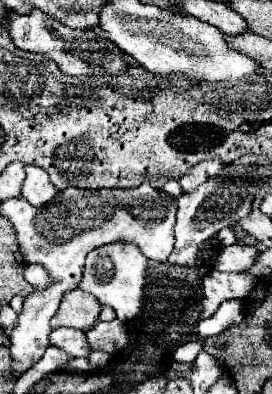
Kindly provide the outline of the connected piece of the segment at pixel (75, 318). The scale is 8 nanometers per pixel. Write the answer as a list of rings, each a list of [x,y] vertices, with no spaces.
[[[80,289],[66,291],[62,295],[56,315],[52,317],[52,327],[74,327],[88,331],[100,321],[100,309],[102,305],[98,303],[98,299],[94,299],[94,295],[84,293]]]

